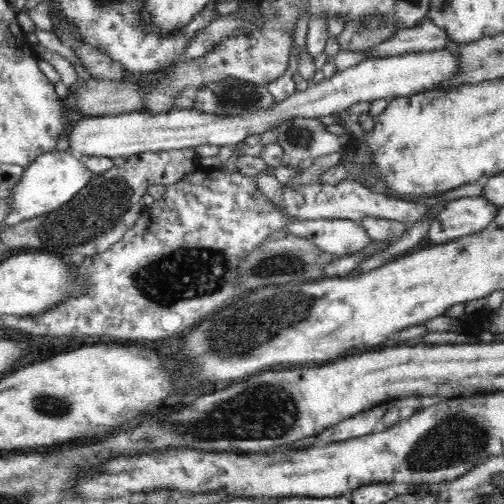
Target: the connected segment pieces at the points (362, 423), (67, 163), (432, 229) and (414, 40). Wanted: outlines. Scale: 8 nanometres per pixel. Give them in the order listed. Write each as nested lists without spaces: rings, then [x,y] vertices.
[[[394,401],[370,408],[366,412],[360,412],[360,414],[356,414],[352,418],[342,420],[339,424],[326,428],[326,430],[318,434],[320,444],[329,445],[330,443],[342,442],[350,438],[358,438],[374,433],[376,424],[394,406]]]
[[[54,148],[40,153],[40,156],[24,169],[21,179],[13,186],[9,214],[18,214],[23,221],[46,215],[70,203],[70,200],[91,182],[93,176],[91,170],[84,166],[70,150],[60,151]]]
[[[482,196],[448,201],[431,221],[427,236],[433,244],[440,244],[480,232],[492,226],[498,208]]]
[[[426,18],[414,28],[396,31],[388,40],[377,44],[378,46],[374,46],[366,53],[372,54],[372,58],[404,56],[414,52],[442,50],[448,43],[447,32]]]

